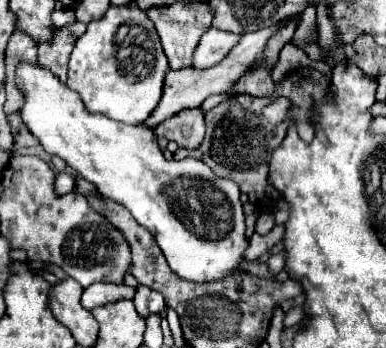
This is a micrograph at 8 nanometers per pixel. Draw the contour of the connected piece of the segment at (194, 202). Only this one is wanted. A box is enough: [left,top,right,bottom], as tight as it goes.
[17,64,249,282]

